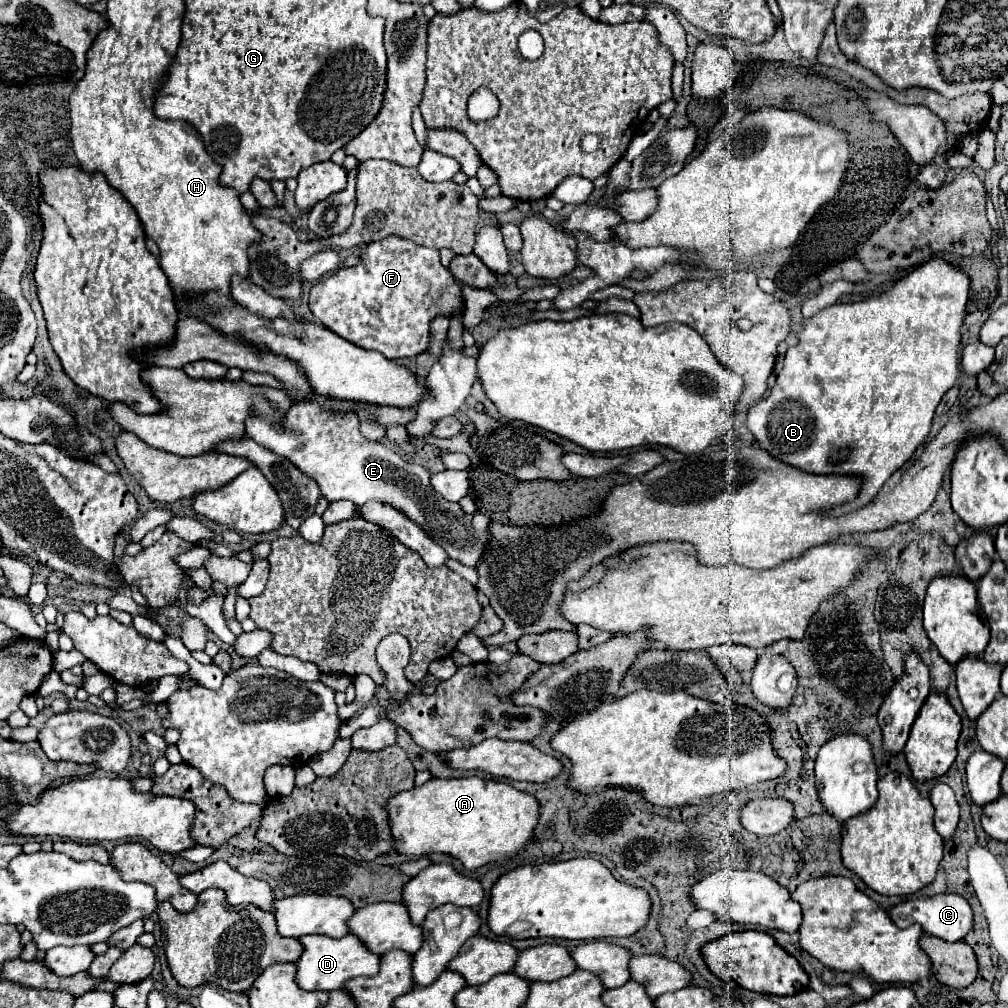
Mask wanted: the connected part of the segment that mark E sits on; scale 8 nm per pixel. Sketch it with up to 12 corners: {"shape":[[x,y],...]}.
{"shape":[[296,402],[248,438],[318,480],[330,502],[400,510],[478,568],[492,520],[424,466],[368,442],[356,416]]}

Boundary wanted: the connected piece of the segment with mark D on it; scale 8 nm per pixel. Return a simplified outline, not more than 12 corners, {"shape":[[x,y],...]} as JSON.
{"shape":[[302,936],[298,984],[338,990],[376,976],[380,956],[358,936]]}

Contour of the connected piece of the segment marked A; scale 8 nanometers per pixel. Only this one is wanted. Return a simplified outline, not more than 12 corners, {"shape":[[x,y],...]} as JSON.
{"shape":[[432,778],[388,802],[396,850],[468,870],[526,850],[540,804]]}

